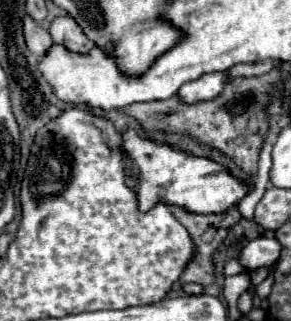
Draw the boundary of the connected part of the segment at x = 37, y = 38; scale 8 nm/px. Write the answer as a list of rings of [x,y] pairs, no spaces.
[[[25,17],[23,31],[25,31],[25,41],[27,41],[29,51],[33,51],[37,57],[45,57],[47,51],[51,49],[51,45],[53,45],[49,31],[45,31],[39,23],[35,23],[29,17]]]

